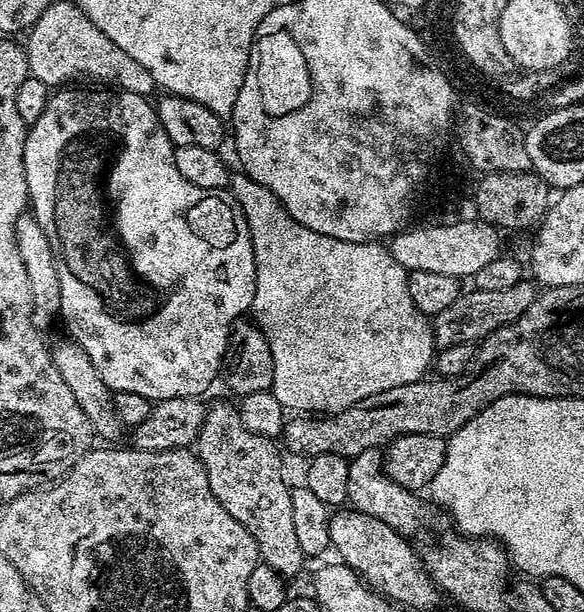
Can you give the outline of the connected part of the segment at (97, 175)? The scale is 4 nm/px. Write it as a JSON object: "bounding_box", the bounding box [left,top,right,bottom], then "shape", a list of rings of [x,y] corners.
{"bounding_box":[24,89,256,401],"shape":[[[58,89],[53,92],[48,101],[48,105],[44,109],[44,113],[40,113],[40,121],[29,124],[26,132],[26,144],[24,145],[24,171],[26,180],[28,181],[28,200],[32,213],[38,218],[40,229],[44,229],[44,233],[48,237],[48,241],[52,245],[52,253],[58,262],[60,269],[60,312],[61,318],[66,318],[66,327],[71,331],[73,342],[78,343],[84,349],[84,353],[88,353],[88,357],[92,361],[92,365],[96,365],[96,369],[100,373],[100,377],[104,377],[104,381],[110,386],[111,392],[117,393],[140,393],[140,397],[157,401],[159,399],[171,399],[172,397],[202,397],[205,391],[214,383],[214,378],[219,378],[222,369],[222,360],[226,357],[226,346],[230,340],[230,332],[233,331],[235,323],[243,318],[242,315],[251,310],[254,306],[254,290],[256,289],[256,261],[254,260],[254,250],[252,249],[252,241],[248,233],[248,221],[244,217],[244,213],[240,209],[240,205],[235,201],[229,190],[213,191],[212,189],[200,189],[200,185],[192,185],[192,181],[184,181],[184,177],[180,174],[180,169],[176,169],[176,157],[174,156],[174,144],[171,143],[168,133],[164,133],[164,129],[158,120],[158,113],[155,104],[151,102],[147,96],[137,95],[117,89],[92,89],[94,91],[70,91],[72,89]]]}

